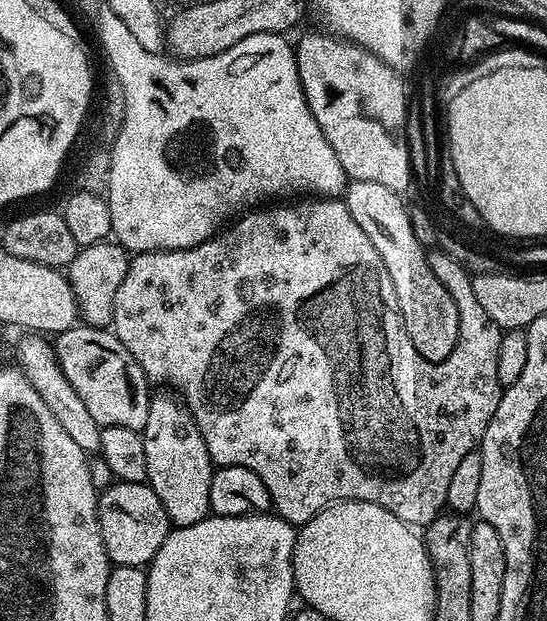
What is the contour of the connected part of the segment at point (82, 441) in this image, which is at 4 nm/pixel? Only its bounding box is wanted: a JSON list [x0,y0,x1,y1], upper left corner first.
[18,335,101,455]

